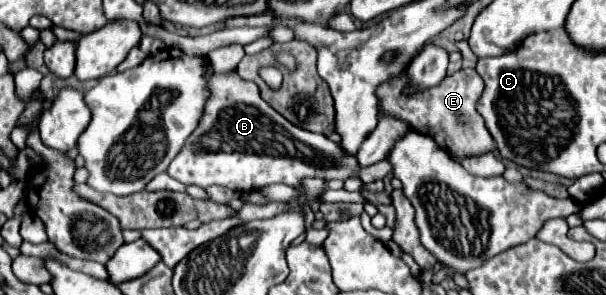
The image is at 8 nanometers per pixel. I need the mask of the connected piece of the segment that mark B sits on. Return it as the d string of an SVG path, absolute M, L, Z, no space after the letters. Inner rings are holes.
M228 71L222 75L214 75L210 81L210 99L206 103L204 119L200 121L200 127L188 137L188 143L184 145L184 151L170 163L168 175L182 181L184 185L224 185L232 191L256 191L262 187L268 187L272 183L284 183L290 187L298 187L304 177L320 177L324 181L340 179L346 181L350 177L358 177L362 185L372 183L376 179L384 179L390 171L392 165L390 161L380 161L370 167L360 167L358 159L350 153L346 153L340 143L330 141L328 137L312 131L304 131L292 123L288 123L278 111L274 111L262 97L252 81L244 81L236 71Z

